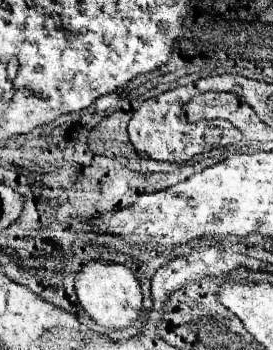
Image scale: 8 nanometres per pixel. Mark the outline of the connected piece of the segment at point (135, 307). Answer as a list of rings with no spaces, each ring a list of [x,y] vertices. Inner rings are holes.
[[[90,261],[76,275],[76,295],[86,315],[102,325],[104,329],[128,329],[132,327],[142,313],[142,291],[140,283],[132,275],[132,271],[124,265],[116,263],[100,263]]]

